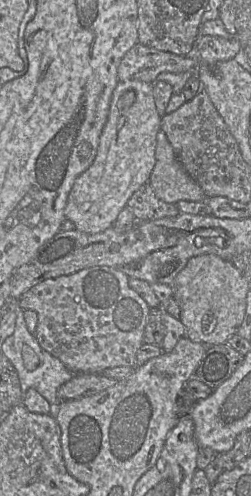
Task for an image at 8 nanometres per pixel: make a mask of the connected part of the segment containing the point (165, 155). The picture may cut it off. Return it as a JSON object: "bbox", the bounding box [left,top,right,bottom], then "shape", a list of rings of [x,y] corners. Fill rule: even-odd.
{"bbox":[149,133,207,201],"shape":[[[157,133],[155,166],[149,178],[155,195],[162,201],[204,201],[207,197],[200,185],[186,172],[165,133]]]}

